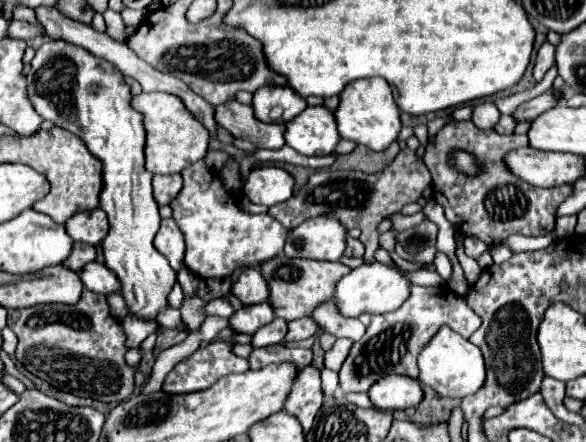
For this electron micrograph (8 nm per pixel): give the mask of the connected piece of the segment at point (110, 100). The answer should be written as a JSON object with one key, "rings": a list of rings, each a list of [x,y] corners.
{"rings":[[[46,40],[32,58],[28,94],[44,120],[74,132],[86,142],[88,150],[102,160],[104,188],[100,194],[100,208],[110,220],[110,232],[102,240],[106,266],[114,270],[122,282],[122,296],[130,312],[156,320],[156,314],[168,306],[166,296],[176,282],[176,272],[152,244],[162,218],[152,194],[154,174],[144,168],[146,128],[142,124],[142,114],[130,104],[130,86],[108,60],[64,40]]]}

